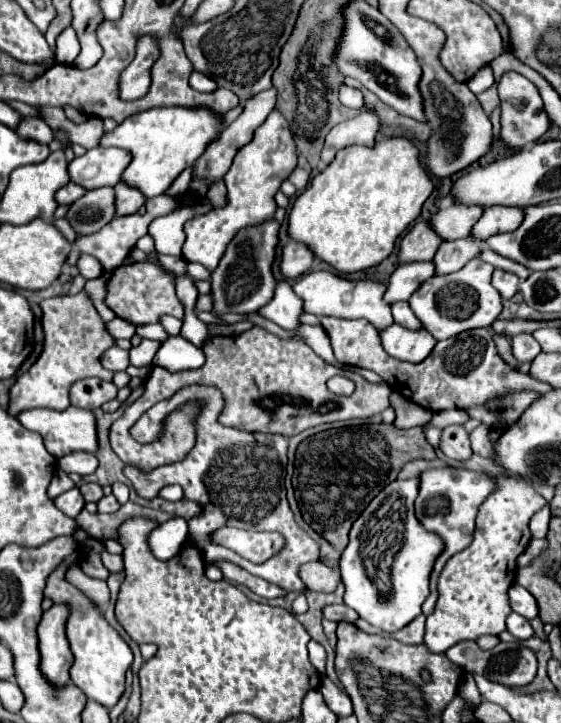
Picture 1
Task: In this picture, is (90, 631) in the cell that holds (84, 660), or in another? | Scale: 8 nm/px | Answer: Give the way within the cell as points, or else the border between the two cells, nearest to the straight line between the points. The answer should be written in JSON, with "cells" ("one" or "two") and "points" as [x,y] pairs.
{"cells":"one","points":[[90,646]]}

